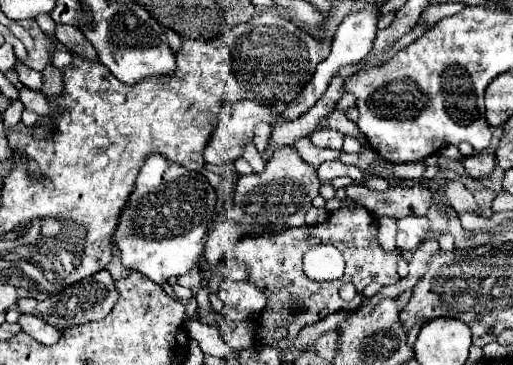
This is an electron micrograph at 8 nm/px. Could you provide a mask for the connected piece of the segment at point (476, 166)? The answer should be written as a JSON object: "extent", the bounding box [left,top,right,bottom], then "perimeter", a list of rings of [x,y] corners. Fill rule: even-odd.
{"extent":[461,153,495,179],"perimeter":[[[477,153],[473,157],[463,157],[461,163],[467,169],[469,177],[473,177],[473,179],[485,179],[493,171],[495,160],[495,155],[491,155],[491,153]]]}

